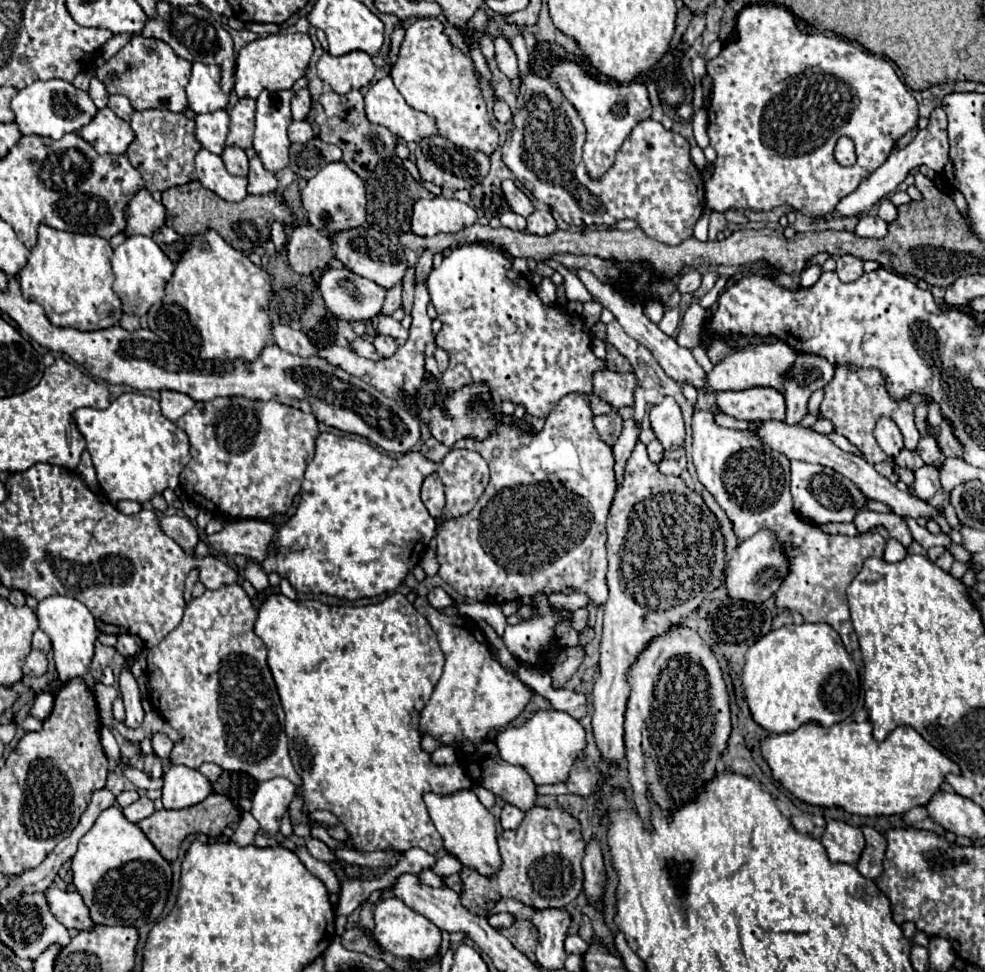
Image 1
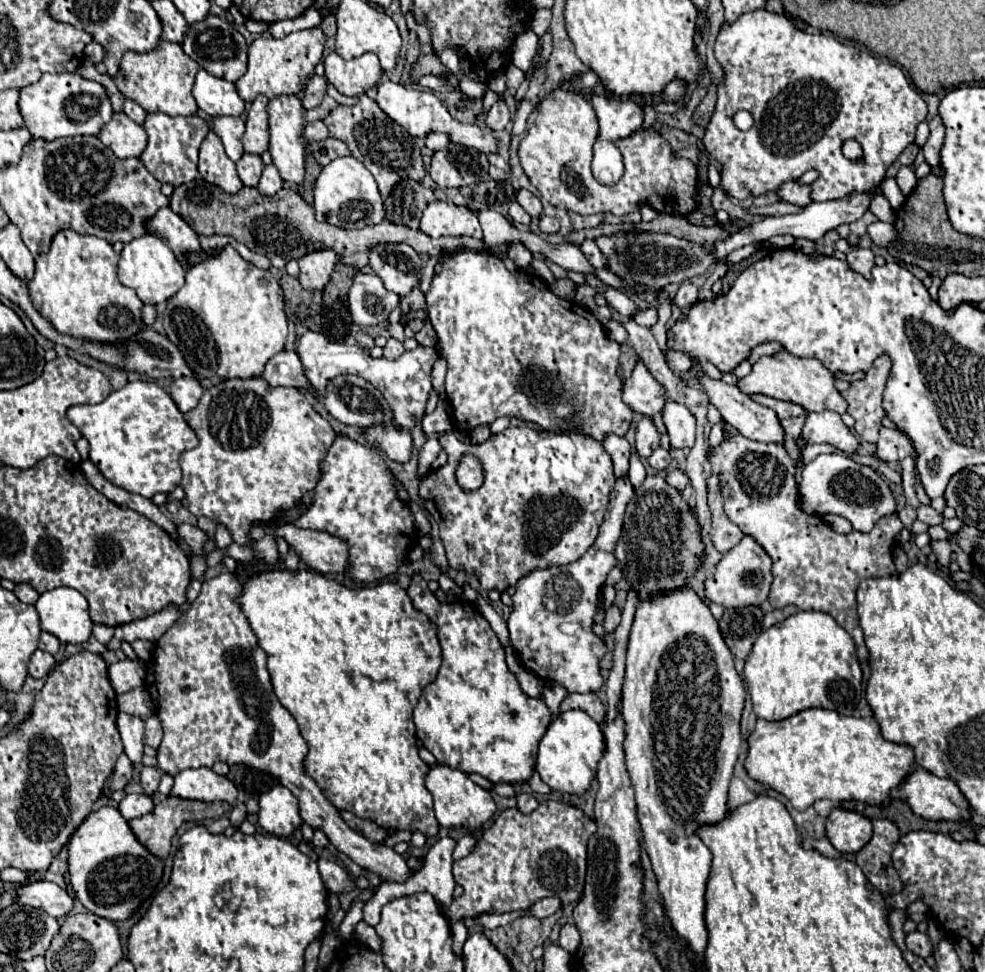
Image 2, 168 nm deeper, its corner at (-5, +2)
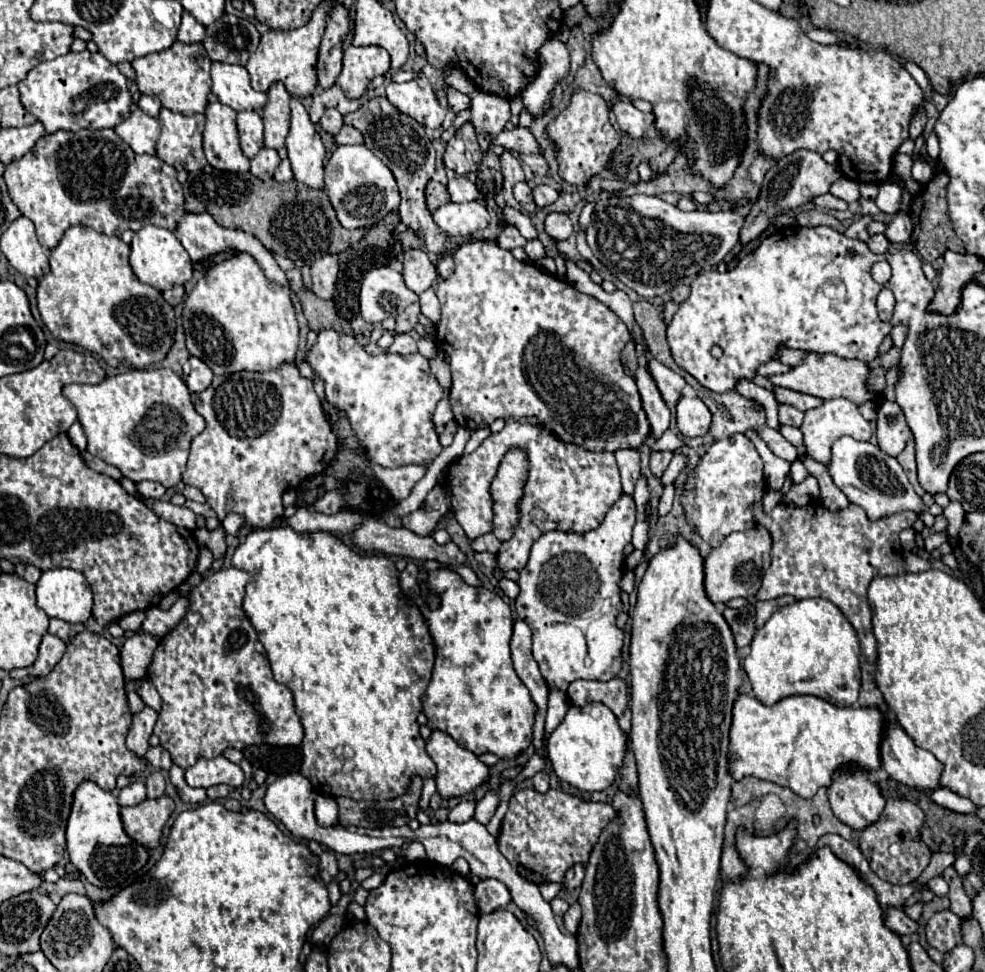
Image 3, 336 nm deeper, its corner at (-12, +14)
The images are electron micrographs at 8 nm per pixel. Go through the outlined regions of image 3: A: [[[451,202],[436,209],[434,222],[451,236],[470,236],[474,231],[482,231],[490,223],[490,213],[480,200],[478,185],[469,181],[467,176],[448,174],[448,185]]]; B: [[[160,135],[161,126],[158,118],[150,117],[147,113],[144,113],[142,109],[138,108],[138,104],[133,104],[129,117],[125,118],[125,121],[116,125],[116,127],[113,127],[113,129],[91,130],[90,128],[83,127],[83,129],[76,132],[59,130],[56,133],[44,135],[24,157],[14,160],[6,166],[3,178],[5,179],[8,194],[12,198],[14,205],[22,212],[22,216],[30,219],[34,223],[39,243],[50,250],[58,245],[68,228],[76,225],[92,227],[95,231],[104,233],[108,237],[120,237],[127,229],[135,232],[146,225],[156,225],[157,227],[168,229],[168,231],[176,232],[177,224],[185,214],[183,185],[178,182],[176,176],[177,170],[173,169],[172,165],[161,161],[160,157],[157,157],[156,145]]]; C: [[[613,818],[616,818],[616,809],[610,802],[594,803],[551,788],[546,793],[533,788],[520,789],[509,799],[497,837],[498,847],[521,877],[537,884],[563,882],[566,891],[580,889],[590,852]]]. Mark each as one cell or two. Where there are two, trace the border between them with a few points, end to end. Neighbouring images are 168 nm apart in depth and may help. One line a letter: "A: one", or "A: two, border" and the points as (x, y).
A: two, border (479, 200), (465, 201), (451, 202)
B: two, border (113, 127), (113, 130), (135, 152), (156, 156)
C: two, border (584, 864), (574, 864), (564, 874), (563, 881)

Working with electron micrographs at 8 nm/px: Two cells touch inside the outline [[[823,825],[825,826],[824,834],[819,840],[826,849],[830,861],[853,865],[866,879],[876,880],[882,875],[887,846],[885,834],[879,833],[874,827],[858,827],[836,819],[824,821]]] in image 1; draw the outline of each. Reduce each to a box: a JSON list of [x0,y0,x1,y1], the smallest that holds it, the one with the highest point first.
[[819,819,865,866],[855,826,887,880]]

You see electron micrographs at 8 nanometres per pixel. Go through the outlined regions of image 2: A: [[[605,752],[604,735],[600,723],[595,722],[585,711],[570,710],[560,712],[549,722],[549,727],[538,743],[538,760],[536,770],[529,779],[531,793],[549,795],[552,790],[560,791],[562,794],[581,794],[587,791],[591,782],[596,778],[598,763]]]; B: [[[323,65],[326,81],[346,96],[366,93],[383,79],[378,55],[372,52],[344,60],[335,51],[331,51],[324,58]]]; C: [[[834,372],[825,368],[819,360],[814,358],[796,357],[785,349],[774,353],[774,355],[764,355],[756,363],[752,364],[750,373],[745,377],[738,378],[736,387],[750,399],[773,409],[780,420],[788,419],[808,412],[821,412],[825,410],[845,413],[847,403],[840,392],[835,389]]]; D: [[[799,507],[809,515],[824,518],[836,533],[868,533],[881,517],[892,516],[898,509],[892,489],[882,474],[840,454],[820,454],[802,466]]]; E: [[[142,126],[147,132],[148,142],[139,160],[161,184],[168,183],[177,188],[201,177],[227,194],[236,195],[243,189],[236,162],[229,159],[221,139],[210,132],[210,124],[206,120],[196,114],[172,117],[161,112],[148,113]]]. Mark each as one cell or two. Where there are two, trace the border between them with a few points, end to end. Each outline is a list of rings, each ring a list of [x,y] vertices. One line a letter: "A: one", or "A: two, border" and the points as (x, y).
A: two, border (536, 769), (540, 778), (552, 789)
B: one
C: two, border (750, 395), (761, 393), (781, 400), (789, 400), (799, 404), (807, 412)
D: two, border (823, 517), (831, 513), (843, 516), (854, 530)
E: two, border (209, 131), (198, 148), (197, 171), (201, 176)

